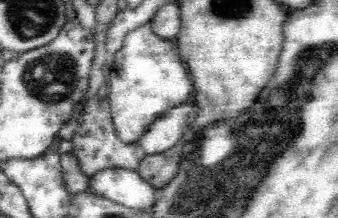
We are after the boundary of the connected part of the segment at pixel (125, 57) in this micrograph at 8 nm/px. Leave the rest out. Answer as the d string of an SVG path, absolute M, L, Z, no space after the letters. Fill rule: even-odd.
M150 23L127 33L115 59L110 58L107 63L111 65L111 95L108 101L114 132L123 143L137 144L149 125L166 111L192 99L193 82L175 42L154 36Z

